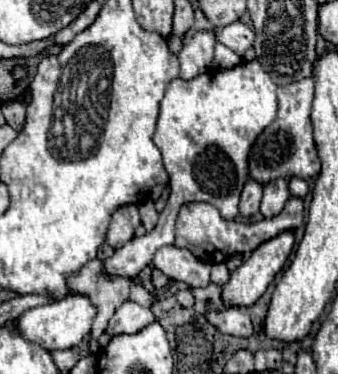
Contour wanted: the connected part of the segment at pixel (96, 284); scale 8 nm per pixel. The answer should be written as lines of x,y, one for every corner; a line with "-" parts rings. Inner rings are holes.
99,258
89,260
79,272
73,272
67,278
67,286
73,292
87,294
93,306
97,306
97,314
89,334
89,352
99,352
99,336
107,328
107,322
115,314
115,310
127,300
129,294
129,278
109,280
101,270
103,262

